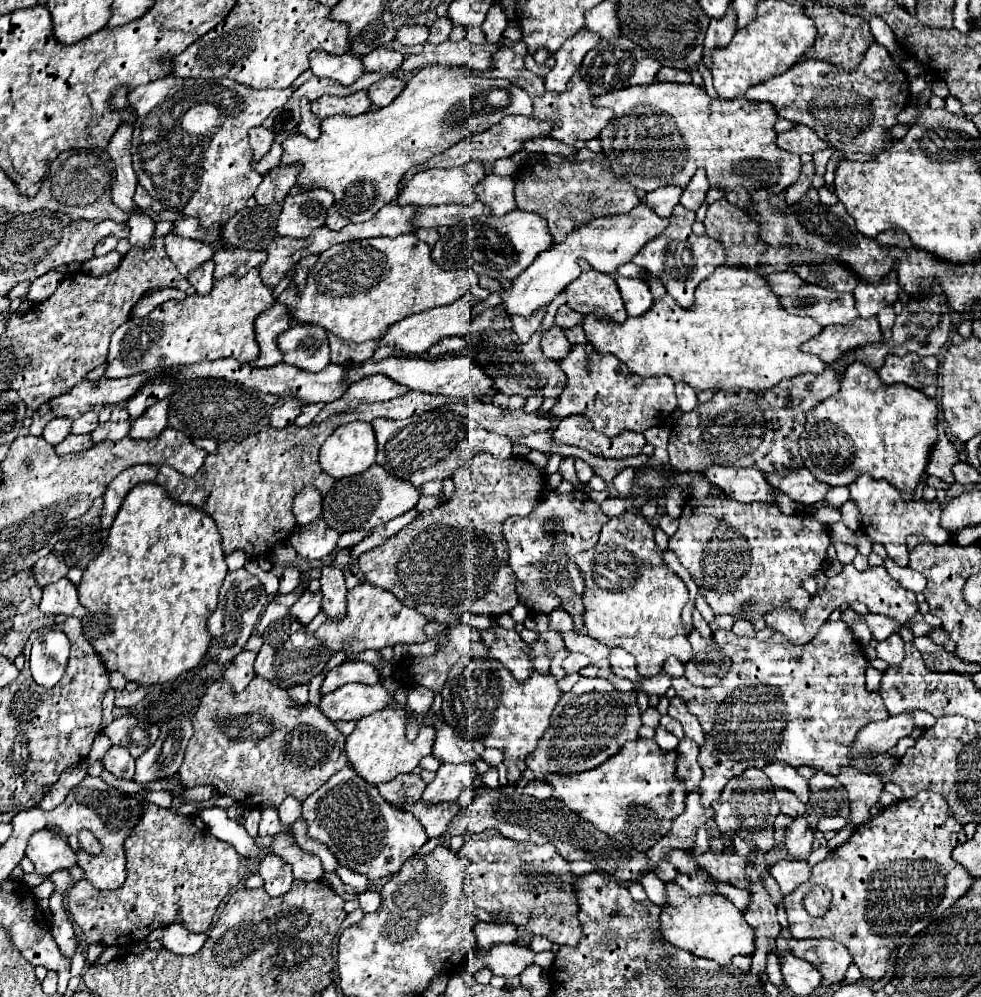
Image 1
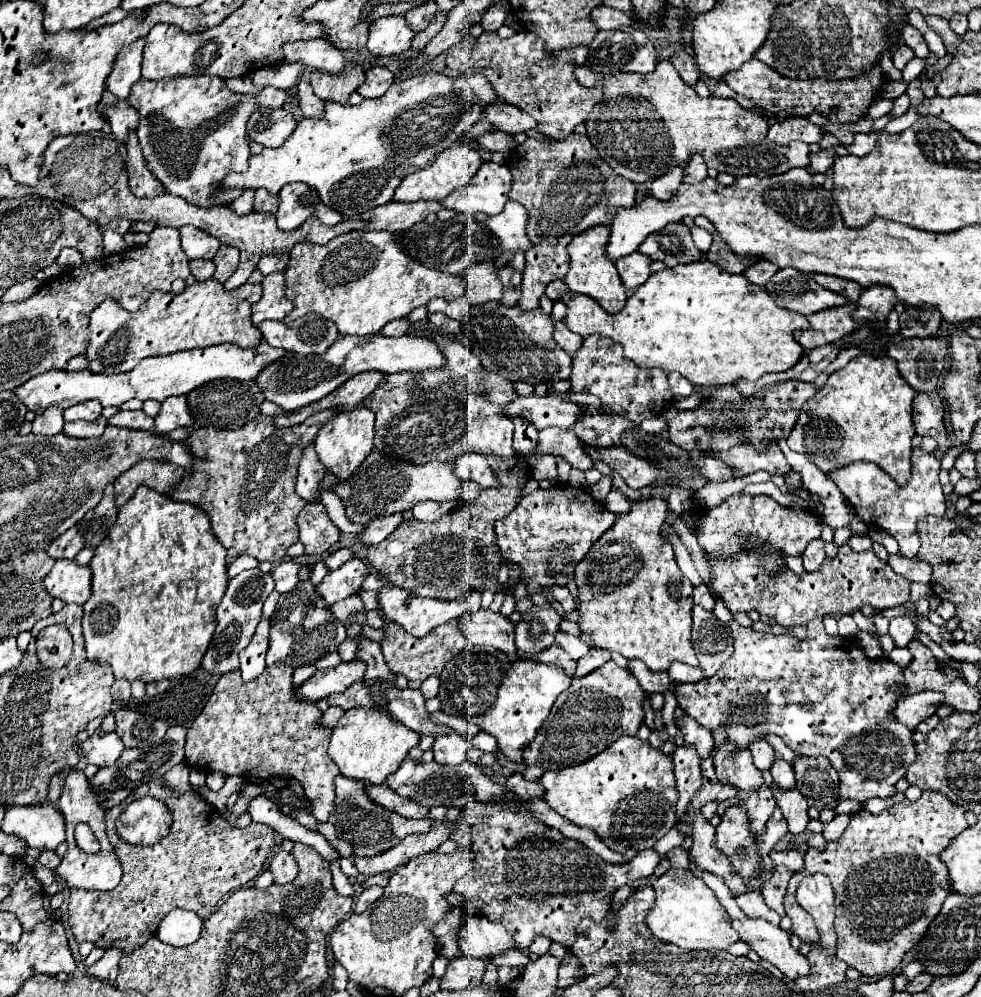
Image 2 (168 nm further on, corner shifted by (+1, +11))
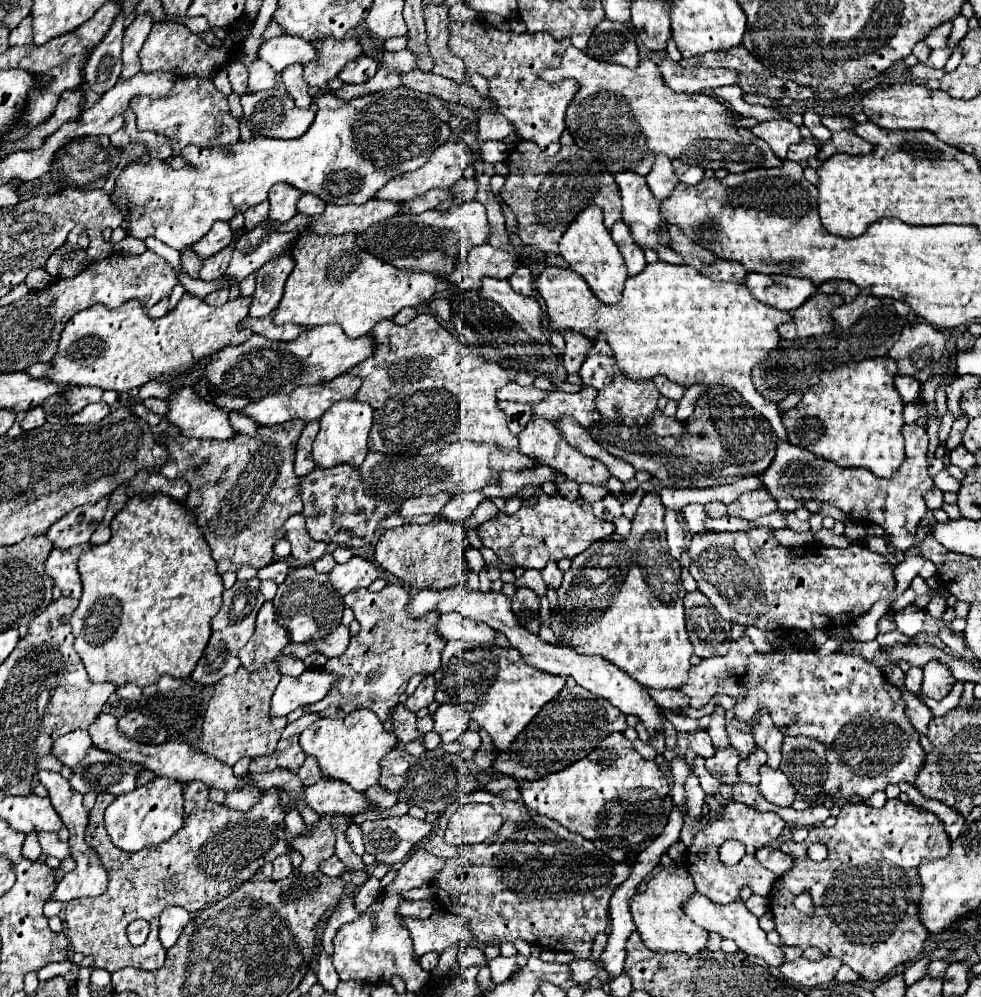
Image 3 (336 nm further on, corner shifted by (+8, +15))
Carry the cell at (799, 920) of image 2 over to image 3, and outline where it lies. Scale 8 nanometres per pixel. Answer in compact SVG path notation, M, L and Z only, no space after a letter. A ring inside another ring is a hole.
M888 799L880 809L864 803L846 803L842 805L834 827L814 827L810 833L818 833L818 841L828 847L828 857L822 863L816 863L806 855L808 845L802 842L788 841L780 847L781 851L798 859L798 863L788 873L776 879L770 891L770 911L776 923L776 931L780 933L780 941L800 949L816 947L824 955L836 957L852 967L866 981L880 981L896 965L914 961L928 937L926 929L922 929L922 921L918 921L918 897L922 897L918 865L924 857L948 855L952 843L944 823L936 817L936 813L920 809L912 803L904 803L900 799ZM804 889L808 889L814 897L816 913L812 917L806 917L792 905L794 895Z

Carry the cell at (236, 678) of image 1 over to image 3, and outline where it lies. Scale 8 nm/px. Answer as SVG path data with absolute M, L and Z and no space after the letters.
M266 601L258 611L254 635L240 649L238 657L244 669L258 671L264 667L264 663L272 661L288 643L288 633L274 621L274 607L270 601Z

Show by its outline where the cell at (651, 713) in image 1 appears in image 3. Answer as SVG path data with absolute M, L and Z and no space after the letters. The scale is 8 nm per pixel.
M638 738L632 742L632 745L645 759L654 760L657 756L656 750L649 744L649 742L644 742Z

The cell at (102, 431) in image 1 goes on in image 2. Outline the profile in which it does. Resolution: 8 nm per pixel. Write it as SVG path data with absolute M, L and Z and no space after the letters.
M117 411L111 419L109 425L121 425L121 427L133 427L133 429L147 429L155 431L155 421L147 417L143 411Z

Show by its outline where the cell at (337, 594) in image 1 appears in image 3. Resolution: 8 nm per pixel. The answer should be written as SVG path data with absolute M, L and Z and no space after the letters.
M396 705L390 711L390 719L394 719L394 733L398 733L398 743L404 745L412 739L420 739L422 741L422 733L416 731L416 715L410 713L404 705Z

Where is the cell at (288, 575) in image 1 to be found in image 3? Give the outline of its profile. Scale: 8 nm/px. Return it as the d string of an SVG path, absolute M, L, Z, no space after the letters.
M274 561L274 563L270 563L270 565L266 565L266 567L262 567L260 571L258 571L258 577L260 579L270 579L270 581L274 581L274 583L282 583L284 581L284 577L286 577L286 573L288 573L288 563L286 561Z

